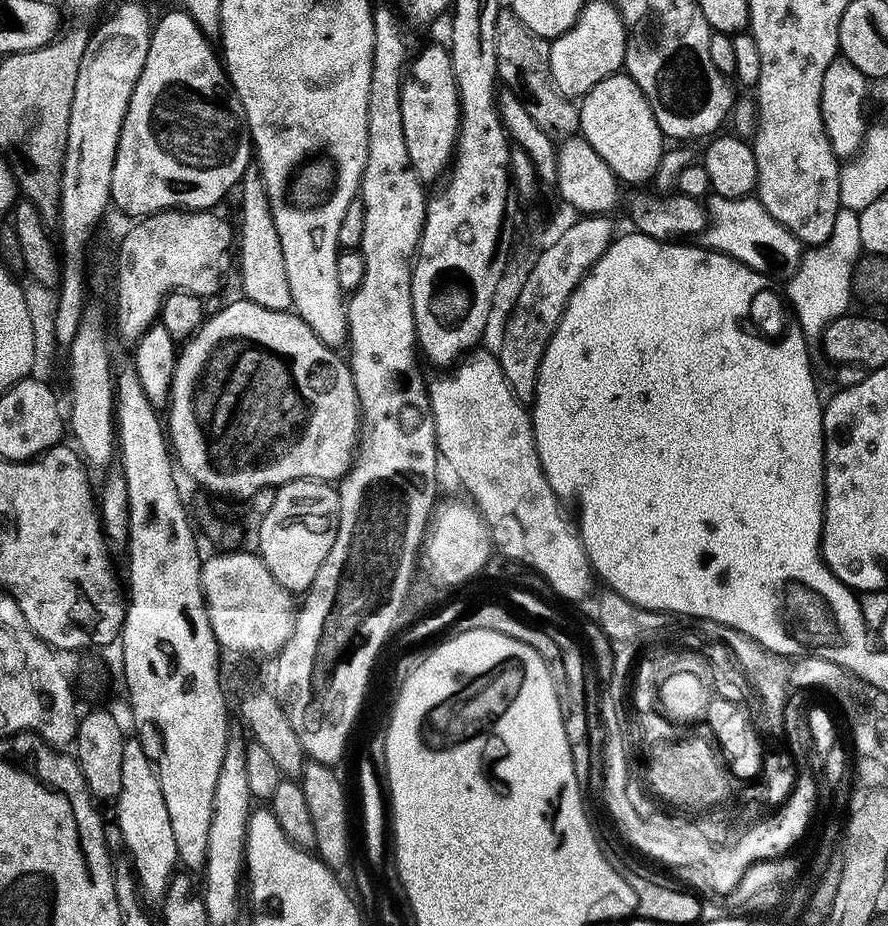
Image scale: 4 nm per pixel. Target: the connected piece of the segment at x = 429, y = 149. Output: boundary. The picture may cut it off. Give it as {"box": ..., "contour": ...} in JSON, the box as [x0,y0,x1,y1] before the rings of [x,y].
{"box":[402,44,460,182],"contour":[[[432,44],[407,65],[402,90],[402,130],[406,134],[406,150],[410,154],[412,168],[421,182],[439,181],[445,175],[450,157],[456,151],[456,135],[460,133],[460,95],[456,89],[456,79],[452,69],[452,53],[447,47]]]}

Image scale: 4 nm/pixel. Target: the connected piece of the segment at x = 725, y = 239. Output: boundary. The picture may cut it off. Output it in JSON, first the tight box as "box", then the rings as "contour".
{"box":[702,194,802,270],"contour":[[[712,194],[707,197],[708,226],[702,233],[702,240],[713,253],[725,252],[729,261],[744,264],[747,268],[763,269],[764,260],[781,264],[787,270],[795,269],[802,255],[802,245],[786,226],[782,226],[762,206],[762,202],[752,196],[742,198],[722,198]]]}

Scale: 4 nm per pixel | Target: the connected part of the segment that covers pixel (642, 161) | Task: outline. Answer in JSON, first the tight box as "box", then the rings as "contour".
{"box":[578,75,666,186],"contour":[[[628,75],[602,78],[602,82],[598,82],[579,101],[578,107],[579,135],[598,150],[602,162],[610,166],[617,180],[625,185],[644,186],[651,176],[653,179],[659,173],[666,151],[666,137],[650,110],[650,102]]]}

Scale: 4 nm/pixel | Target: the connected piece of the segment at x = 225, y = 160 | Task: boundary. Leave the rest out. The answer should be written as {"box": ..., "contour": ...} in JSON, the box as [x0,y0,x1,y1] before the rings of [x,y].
{"box":[110,10,254,218],"contour":[[[177,10],[168,12],[159,21],[155,21],[152,29],[152,41],[150,50],[146,54],[146,66],[142,66],[142,74],[134,86],[134,94],[130,98],[130,106],[126,110],[126,118],[122,122],[122,134],[118,138],[118,150],[114,158],[114,174],[110,178],[112,187],[111,203],[116,204],[131,218],[143,218],[152,216],[155,212],[166,212],[169,210],[212,210],[217,206],[216,203],[227,194],[228,191],[235,189],[243,181],[244,173],[248,171],[254,160],[254,149],[252,137],[248,135],[248,121],[244,119],[244,107],[232,90],[228,82],[228,74],[224,70],[221,57],[217,49],[212,49],[213,41],[205,36],[204,31],[194,22],[194,18],[189,12]]]}

